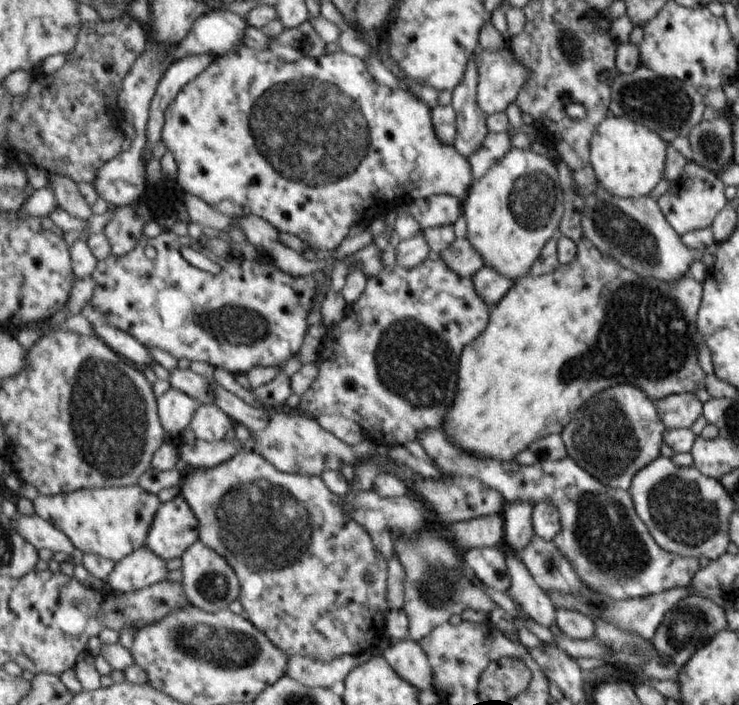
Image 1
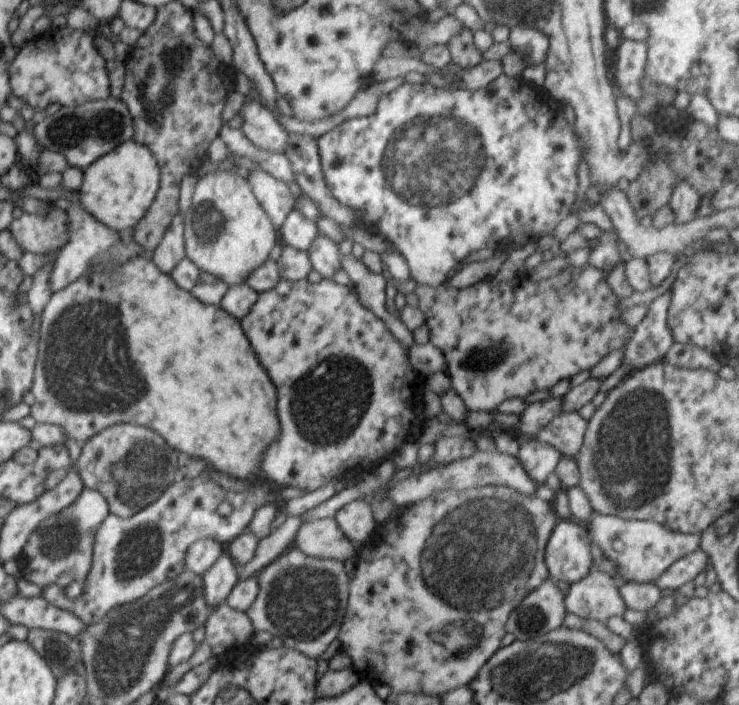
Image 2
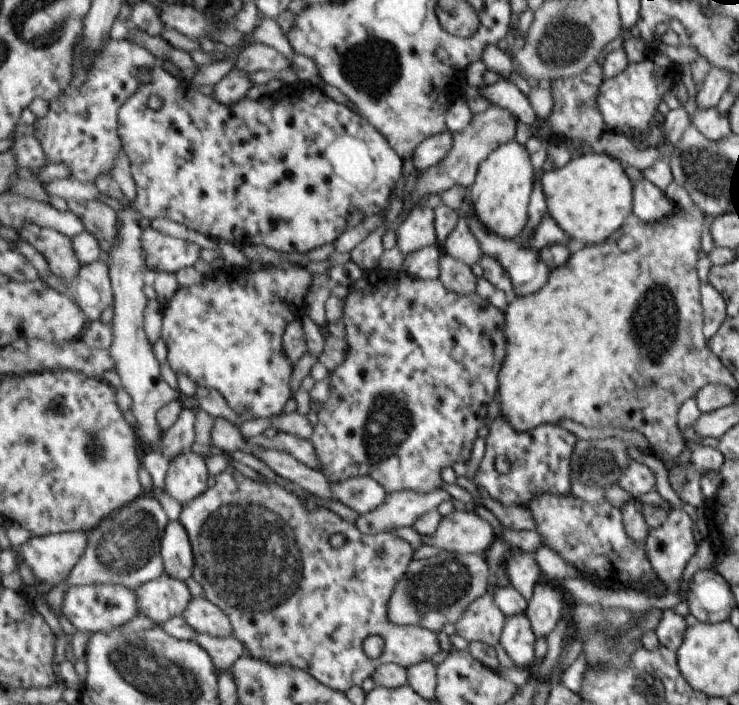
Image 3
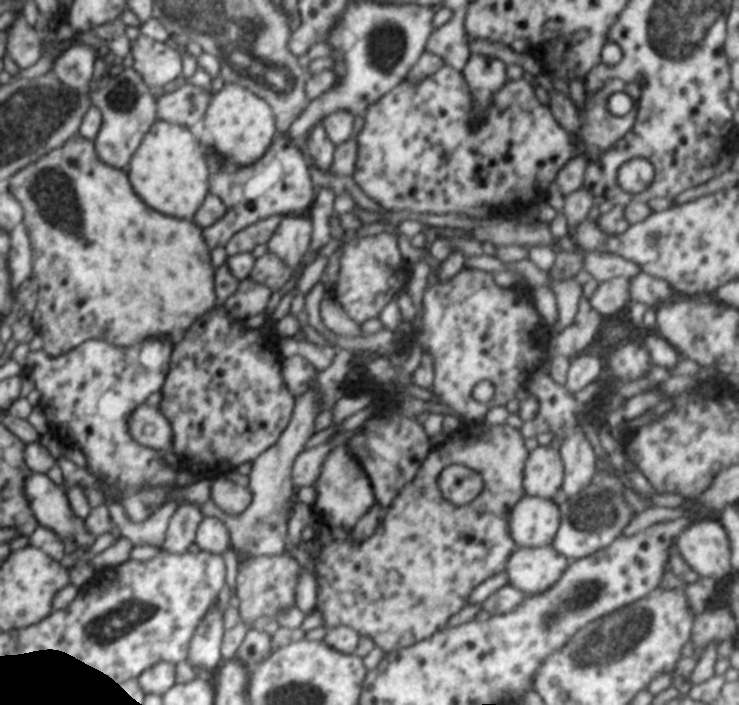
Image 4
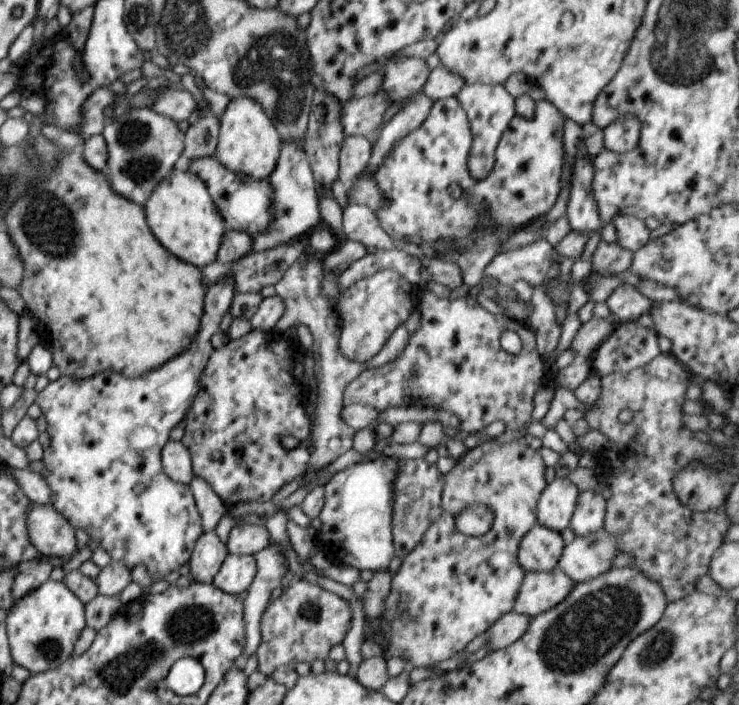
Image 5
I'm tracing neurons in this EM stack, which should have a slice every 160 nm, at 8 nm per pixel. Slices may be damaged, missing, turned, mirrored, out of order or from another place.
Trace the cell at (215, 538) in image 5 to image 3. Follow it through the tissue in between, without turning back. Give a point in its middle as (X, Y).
(545, 606)

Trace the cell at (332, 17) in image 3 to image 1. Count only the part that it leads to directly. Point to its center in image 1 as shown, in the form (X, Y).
(435, 32)

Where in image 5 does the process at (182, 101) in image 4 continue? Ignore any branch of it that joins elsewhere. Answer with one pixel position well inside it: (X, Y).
(200, 140)

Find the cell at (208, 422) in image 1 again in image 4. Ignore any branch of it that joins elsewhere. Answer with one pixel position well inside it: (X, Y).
(541, 472)

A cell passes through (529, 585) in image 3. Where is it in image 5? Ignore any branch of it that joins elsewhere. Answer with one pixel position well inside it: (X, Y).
(236, 571)

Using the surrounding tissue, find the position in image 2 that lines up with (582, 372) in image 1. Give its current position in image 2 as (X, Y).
(156, 399)

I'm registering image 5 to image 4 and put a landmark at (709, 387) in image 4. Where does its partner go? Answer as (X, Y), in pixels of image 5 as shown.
(719, 406)

